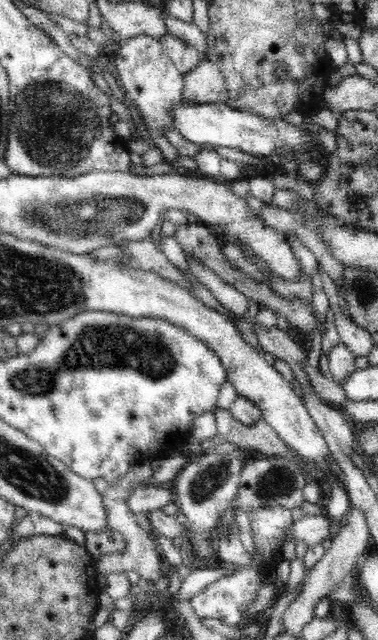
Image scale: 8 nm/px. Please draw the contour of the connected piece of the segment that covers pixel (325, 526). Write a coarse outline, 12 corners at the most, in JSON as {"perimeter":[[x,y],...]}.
{"perimeter":[[325,516],[295,522],[286,540],[313,547],[335,536],[338,527]]}

